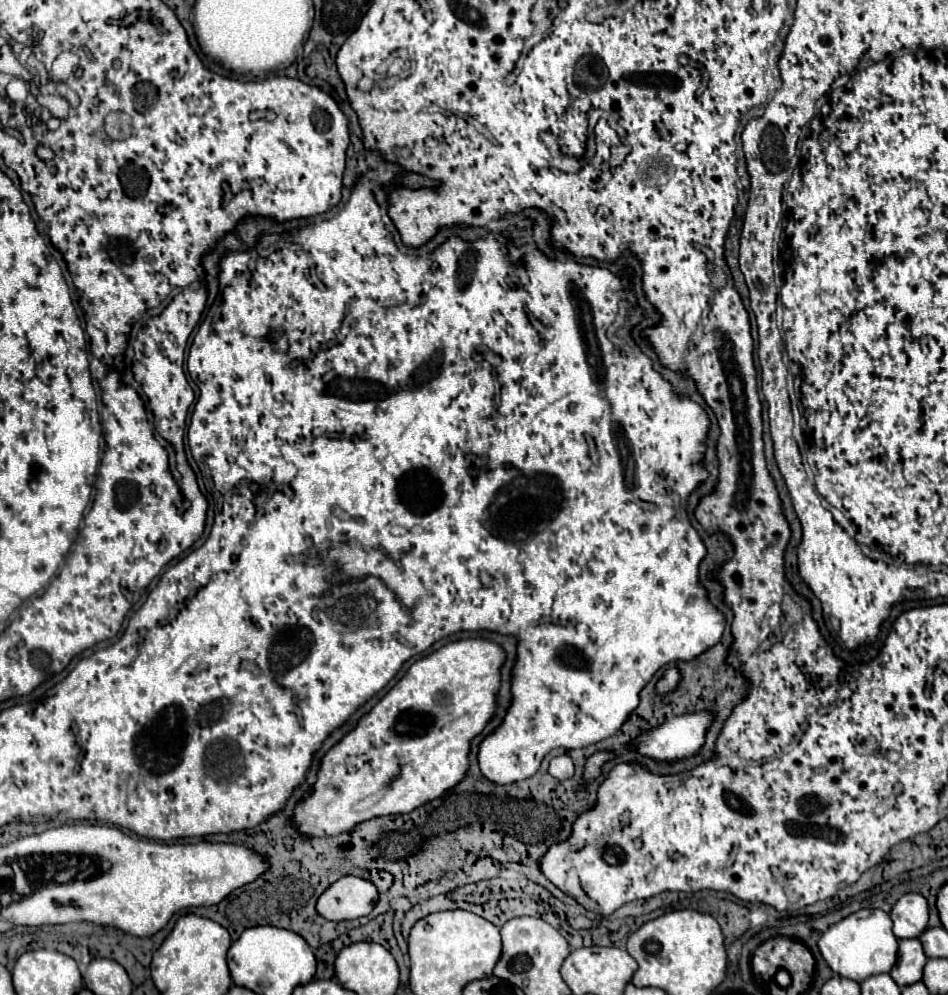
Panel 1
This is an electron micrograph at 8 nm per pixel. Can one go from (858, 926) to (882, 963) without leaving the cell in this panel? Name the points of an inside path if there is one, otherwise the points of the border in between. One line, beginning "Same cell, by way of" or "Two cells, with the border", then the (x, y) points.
Same cell, by way of (872, 967)

